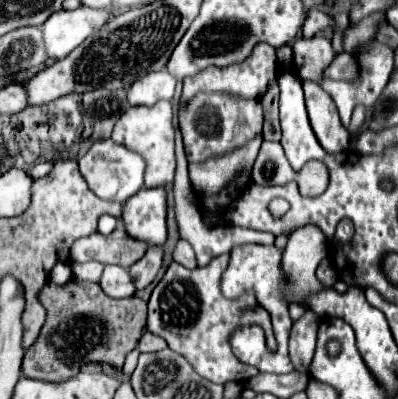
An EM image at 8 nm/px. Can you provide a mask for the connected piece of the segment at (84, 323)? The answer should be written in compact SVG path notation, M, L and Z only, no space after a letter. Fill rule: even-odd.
M69 280L65 286L55 286L49 282L39 298L47 310L47 320L35 344L25 352L23 374L27 378L63 382L73 378L87 362L107 362L121 368L125 356L143 336L147 302L137 296L117 300L107 296L99 284Z

